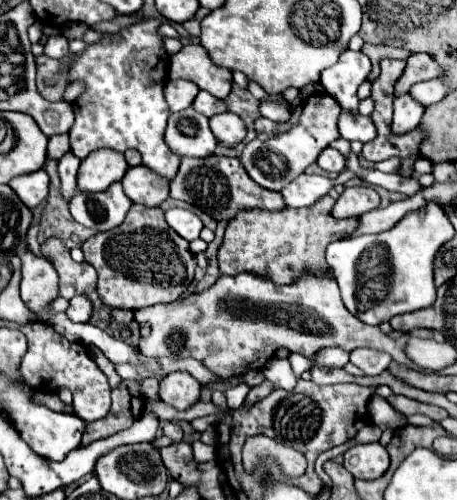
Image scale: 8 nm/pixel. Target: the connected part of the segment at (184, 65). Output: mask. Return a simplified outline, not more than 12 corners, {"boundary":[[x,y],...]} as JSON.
{"boundary":[[184,45],[168,79],[188,79],[218,99],[232,91],[232,71],[202,45]]}

